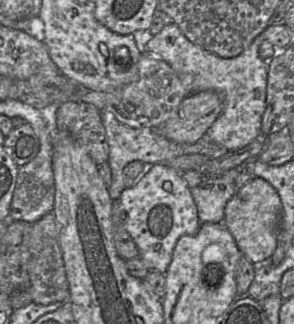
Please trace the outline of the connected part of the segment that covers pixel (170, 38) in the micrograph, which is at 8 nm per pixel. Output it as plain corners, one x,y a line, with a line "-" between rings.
173,23
165,25
157,35
147,41
144,53
168,63
191,94
205,90
213,90
218,94
222,101
222,112
207,130
206,138
217,145
223,146
228,151
237,151
261,136
261,119
266,108
268,76
268,62
261,59
258,53
261,42
262,34
257,36
240,55
233,58
222,58
189,41
178,25

